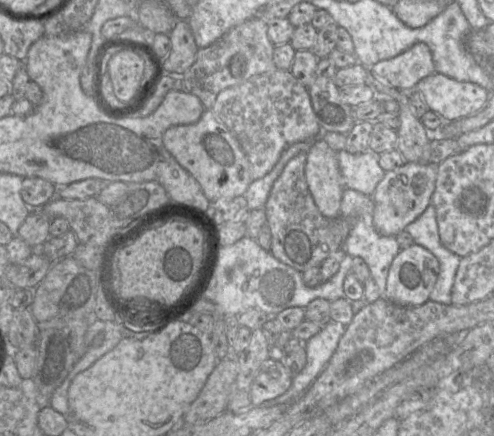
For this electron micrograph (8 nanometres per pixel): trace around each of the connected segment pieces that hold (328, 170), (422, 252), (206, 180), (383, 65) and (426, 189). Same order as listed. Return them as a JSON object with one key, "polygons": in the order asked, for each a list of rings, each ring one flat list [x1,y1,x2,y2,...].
{"polygons":[[[316,138,308,150,305,165,305,177,314,202,328,219,339,216,345,190,337,153,323,139]],[[413,244,393,260,384,298,405,306,419,306,429,300,439,276,438,259,426,248]],[[205,110,194,124,168,128,163,135,163,144,177,162,198,181,211,202,244,195,252,182,250,164,240,142,211,110]],[[423,42,368,69,372,76,387,81,399,90,414,89,421,79,435,73,431,50]],[[407,162,404,166,385,173,371,196,374,202,373,225,380,235,396,237,431,205,437,165]]]}

